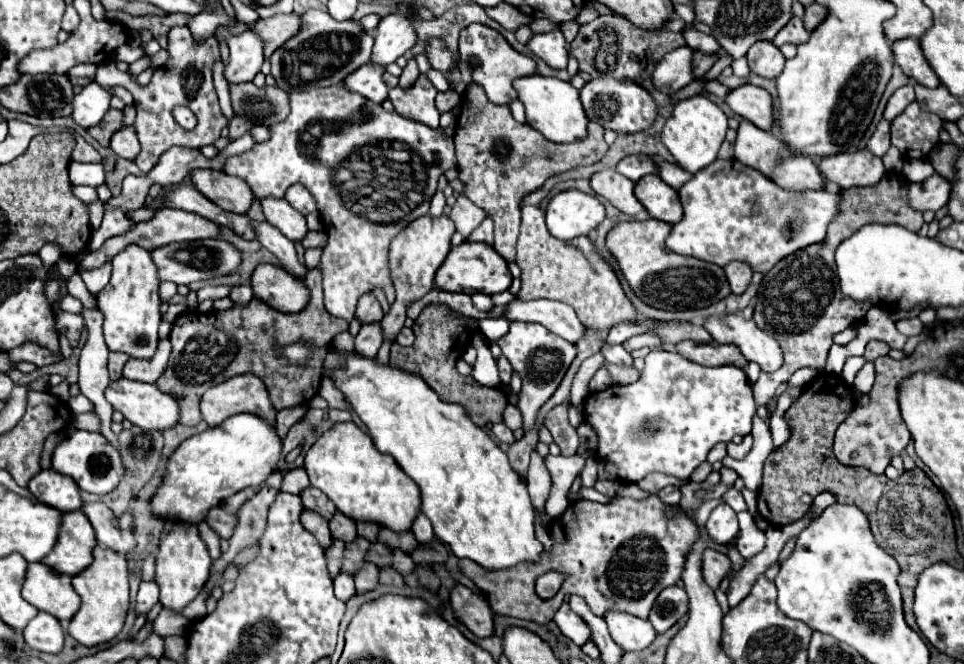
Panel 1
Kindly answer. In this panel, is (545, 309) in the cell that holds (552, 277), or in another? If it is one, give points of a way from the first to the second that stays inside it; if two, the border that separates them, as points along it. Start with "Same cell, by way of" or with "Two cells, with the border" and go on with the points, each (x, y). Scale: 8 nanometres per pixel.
Two cells, with the border (517, 297), (525, 301), (545, 298), (565, 302), (574, 309), (576, 316), (578, 316), (585, 329)

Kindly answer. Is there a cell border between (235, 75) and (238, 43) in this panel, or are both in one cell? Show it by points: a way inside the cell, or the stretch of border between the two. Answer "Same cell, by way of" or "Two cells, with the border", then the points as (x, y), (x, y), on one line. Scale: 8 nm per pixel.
Same cell, by way of (251, 66), (251, 52)

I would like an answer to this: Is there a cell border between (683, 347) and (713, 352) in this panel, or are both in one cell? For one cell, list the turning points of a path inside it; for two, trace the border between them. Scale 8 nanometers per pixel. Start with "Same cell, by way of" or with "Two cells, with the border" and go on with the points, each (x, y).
Same cell, by way of (698, 352)

